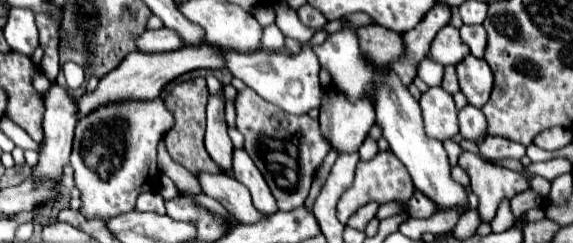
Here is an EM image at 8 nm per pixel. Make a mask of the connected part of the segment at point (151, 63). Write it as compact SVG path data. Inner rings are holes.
M186 45L168 53L142 53L142 51L128 53L116 69L112 69L98 81L98 87L94 91L84 93L76 99L76 107L78 107L76 117L82 119L90 115L92 111L96 111L98 107L120 103L120 101L154 101L162 93L164 85L168 85L172 79L180 77L182 73L188 73L192 69L202 69L202 67L220 69L224 67L224 59L220 57L216 49L210 49L206 45L200 45L200 47Z

